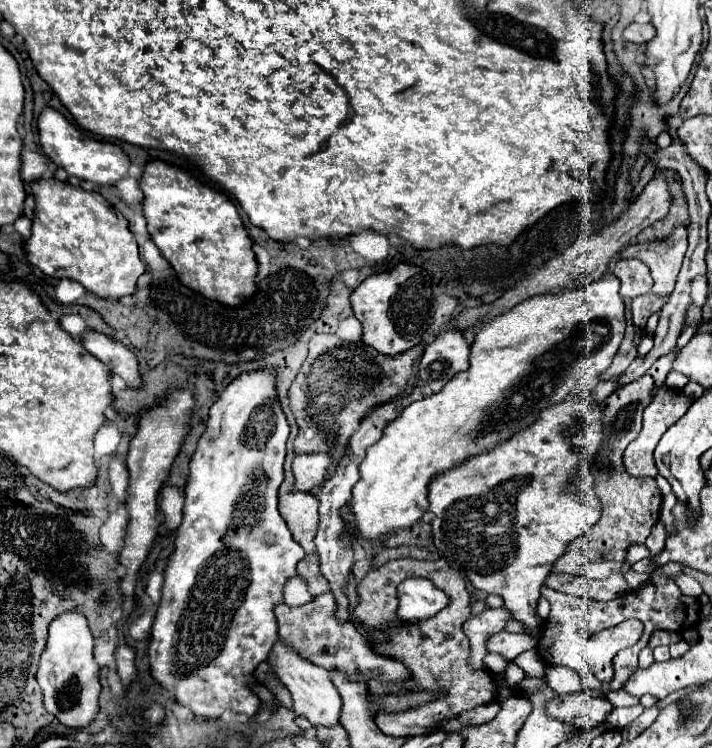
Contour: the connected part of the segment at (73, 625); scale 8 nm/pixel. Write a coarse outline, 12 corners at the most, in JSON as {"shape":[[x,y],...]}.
{"shape":[[86,617],[50,623],[38,665],[44,707],[82,729],[100,681]]}

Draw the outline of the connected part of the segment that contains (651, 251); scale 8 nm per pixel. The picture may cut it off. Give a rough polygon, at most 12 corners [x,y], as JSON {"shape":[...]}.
{"shape":[[686,229],[628,245],[619,259],[650,267],[654,295],[670,295],[686,253]]}

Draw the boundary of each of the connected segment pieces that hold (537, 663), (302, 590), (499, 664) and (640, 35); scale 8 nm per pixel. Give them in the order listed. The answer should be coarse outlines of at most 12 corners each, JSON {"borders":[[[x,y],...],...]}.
{"borders":[[[536,649],[524,651],[514,663],[532,679],[544,679]],[[290,577],[284,585],[284,603],[290,607],[312,601],[306,579]],[[486,653],[484,667],[505,673],[508,661],[502,655]],[[630,23],[622,37],[630,43],[646,43],[654,37],[650,23]]]}

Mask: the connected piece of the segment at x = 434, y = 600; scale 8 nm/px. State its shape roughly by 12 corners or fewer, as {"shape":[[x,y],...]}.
{"shape":[[420,577],[398,587],[398,617],[432,617],[448,597]]}

